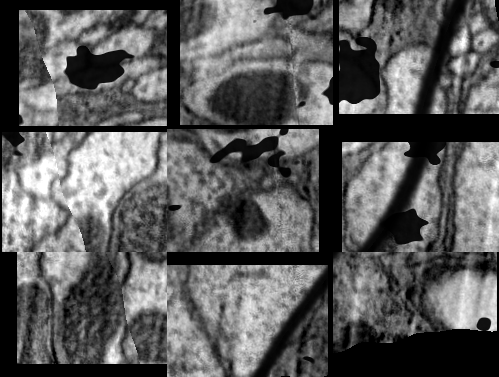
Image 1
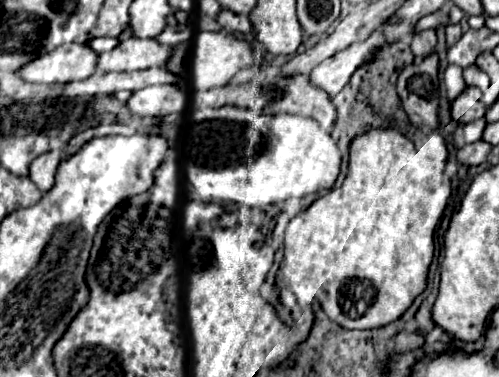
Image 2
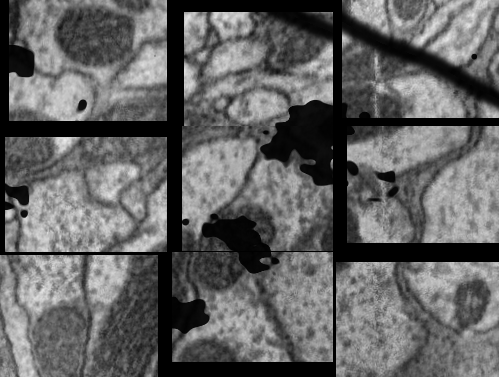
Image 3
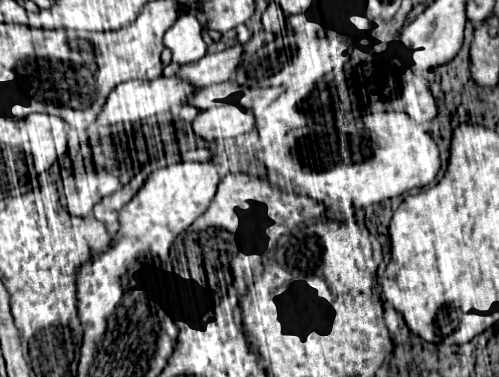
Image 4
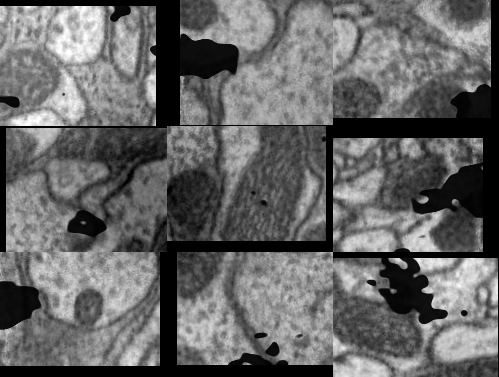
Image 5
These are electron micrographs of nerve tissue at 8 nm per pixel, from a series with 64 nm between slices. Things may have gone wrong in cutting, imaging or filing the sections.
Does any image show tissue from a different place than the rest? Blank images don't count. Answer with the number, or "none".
none

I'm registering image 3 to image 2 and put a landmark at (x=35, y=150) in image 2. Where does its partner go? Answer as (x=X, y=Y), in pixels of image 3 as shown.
(x=129, y=179)

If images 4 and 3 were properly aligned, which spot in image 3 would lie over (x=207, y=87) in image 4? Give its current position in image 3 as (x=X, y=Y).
(x=250, y=67)

